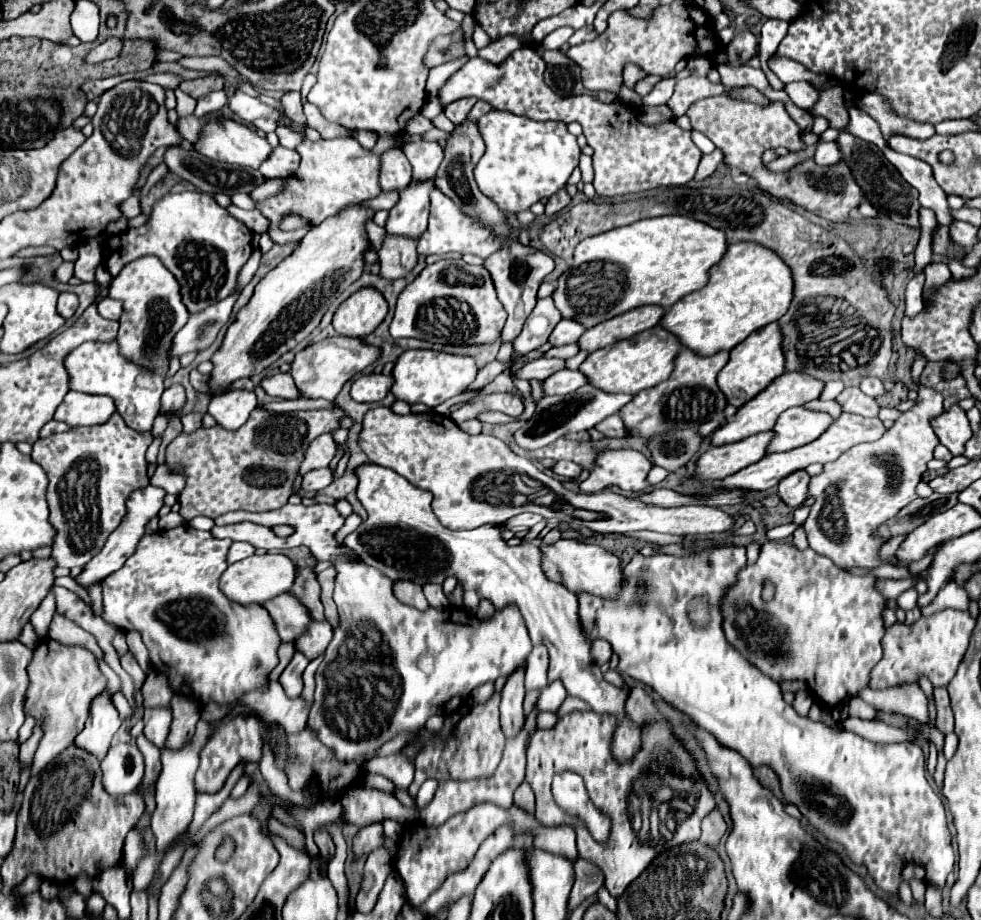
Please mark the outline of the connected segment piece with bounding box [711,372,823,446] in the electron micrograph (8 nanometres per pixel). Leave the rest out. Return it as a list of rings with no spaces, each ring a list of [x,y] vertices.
[[[785,372],[781,374],[781,378],[775,378],[761,394],[757,394],[757,398],[751,398],[745,406],[741,406],[737,410],[737,414],[733,416],[731,422],[723,424],[721,428],[715,430],[713,438],[711,438],[711,444],[713,446],[721,446],[721,444],[733,444],[733,442],[741,442],[757,432],[767,432],[773,428],[775,420],[779,418],[779,414],[787,408],[793,408],[793,406],[803,406],[815,398],[819,398],[823,390],[823,382],[807,376],[807,374],[799,374],[799,372]]]

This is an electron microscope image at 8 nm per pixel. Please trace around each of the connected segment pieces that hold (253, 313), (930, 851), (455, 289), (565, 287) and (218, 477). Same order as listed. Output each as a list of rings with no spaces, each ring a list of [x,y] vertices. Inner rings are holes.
[[[347,206],[337,216],[329,216],[319,226],[311,228],[299,248],[255,286],[255,294],[237,312],[235,322],[227,328],[223,344],[211,358],[211,396],[227,392],[233,380],[263,372],[317,328],[337,292],[343,292],[345,286],[355,282],[365,268],[363,250],[369,242],[363,224],[371,216],[373,210],[361,206]]]
[[[723,546],[723,548],[717,548],[713,552],[701,552],[701,554],[695,554],[695,556],[687,556],[687,558],[675,558],[675,556],[665,556],[665,554],[657,554],[657,556],[643,556],[643,554],[635,554],[631,558],[631,562],[625,566],[625,568],[631,568],[631,578],[625,578],[623,584],[621,584],[621,592],[615,600],[605,600],[605,598],[585,598],[585,594],[579,594],[579,616],[581,616],[581,624],[583,628],[587,630],[589,638],[595,640],[595,638],[605,638],[613,650],[619,654],[619,672],[623,676],[631,676],[639,682],[645,682],[649,684],[667,704],[673,704],[677,710],[689,714],[701,728],[709,730],[711,734],[715,734],[715,738],[727,746],[727,748],[733,748],[737,750],[741,756],[745,756],[745,760],[751,764],[751,766],[769,766],[777,772],[777,776],[781,778],[781,790],[783,790],[783,796],[787,802],[795,804],[799,808],[799,812],[809,820],[809,824],[813,828],[817,828],[823,836],[827,836],[829,840],[833,842],[839,842],[845,846],[847,850],[847,856],[851,858],[853,864],[859,864],[859,866],[865,866],[869,870],[869,876],[873,878],[873,882],[883,890],[887,892],[891,898],[899,896],[899,886],[901,884],[909,884],[911,878],[917,878],[921,882],[925,882],[927,886],[935,886],[935,888],[943,888],[945,886],[945,880],[949,876],[949,872],[953,870],[953,864],[955,864],[955,852],[953,852],[953,846],[951,846],[951,832],[947,828],[947,816],[945,816],[945,808],[943,808],[943,800],[933,792],[933,788],[929,786],[927,778],[925,778],[925,758],[923,758],[923,750],[913,744],[913,742],[899,742],[899,744],[877,744],[877,742],[871,742],[871,740],[865,740],[863,736],[859,734],[853,734],[853,732],[847,732],[847,730],[835,730],[835,728],[829,728],[827,724],[823,722],[813,722],[809,718],[801,718],[793,706],[785,704],[783,700],[783,694],[781,694],[781,688],[779,684],[761,674],[761,670],[757,670],[751,662],[747,662],[739,650],[733,650],[733,646],[729,646],[727,638],[725,638],[725,632],[721,632],[721,622],[723,622],[723,614],[721,614],[721,604],[723,604],[723,596],[735,586],[737,582],[737,574],[739,570],[745,566],[745,548],[743,546]],[[695,598],[707,598],[709,606],[711,606],[711,620],[709,620],[709,626],[707,628],[695,628],[691,624],[691,620],[687,618],[687,608],[691,604],[691,600]]]
[[[441,260],[431,266],[425,266],[423,272],[411,284],[407,284],[405,290],[399,294],[397,310],[391,322],[391,336],[419,338],[433,344],[453,344],[453,346],[493,344],[495,340],[501,338],[505,318],[507,318],[507,312],[497,300],[497,290],[485,266],[471,266],[463,260]]]
[[[659,216],[585,238],[573,254],[573,272],[559,276],[553,300],[563,318],[593,328],[637,306],[673,306],[679,298],[707,284],[707,270],[721,260],[727,242],[721,230],[687,216]]]
[[[257,406],[249,420],[237,430],[227,432],[221,426],[213,428],[199,428],[193,434],[181,434],[177,436],[165,450],[165,464],[179,470],[185,476],[185,488],[179,494],[181,504],[181,516],[185,520],[191,520],[195,516],[209,516],[217,518],[231,510],[249,510],[249,512],[265,512],[275,510],[287,504],[287,498],[291,496],[291,486],[295,480],[295,474],[299,470],[299,464],[303,460],[303,454],[311,440],[317,436],[331,432],[337,428],[339,420],[345,416],[341,408],[337,410],[307,410],[307,412],[269,412],[263,406]]]

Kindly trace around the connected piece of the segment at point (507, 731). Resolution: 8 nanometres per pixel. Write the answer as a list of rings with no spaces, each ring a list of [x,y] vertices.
[[[519,668],[515,670],[503,692],[501,692],[501,728],[505,738],[515,738],[523,726],[525,726],[525,712],[523,712],[523,698],[525,698],[525,686],[523,686],[525,672]]]

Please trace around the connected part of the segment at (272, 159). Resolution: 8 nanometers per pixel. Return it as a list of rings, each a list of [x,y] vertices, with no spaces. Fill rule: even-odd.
[[[277,146],[273,154],[259,166],[259,172],[265,178],[287,178],[289,174],[297,172],[297,166],[301,162],[301,156],[297,150],[287,150],[283,146]]]

